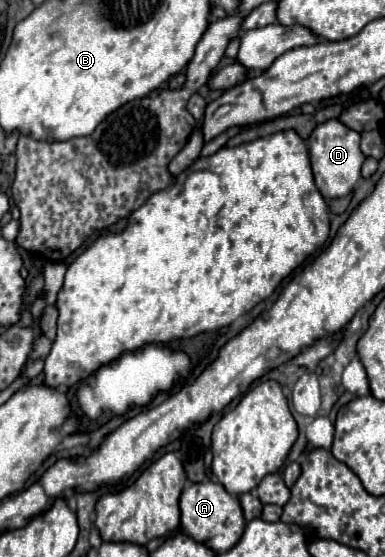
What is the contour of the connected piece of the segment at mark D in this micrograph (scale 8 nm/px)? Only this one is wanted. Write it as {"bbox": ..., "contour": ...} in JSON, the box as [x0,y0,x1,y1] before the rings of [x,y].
{"bbox":[308,120,366,200],"contour":[[[328,120],[312,132],[308,146],[310,146],[310,162],[312,162],[314,180],[316,180],[318,190],[322,192],[322,196],[326,200],[348,196],[360,180],[360,168],[366,158],[360,150],[360,134],[350,130],[348,126],[344,126],[338,120]]]}

